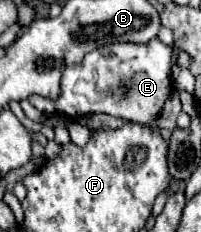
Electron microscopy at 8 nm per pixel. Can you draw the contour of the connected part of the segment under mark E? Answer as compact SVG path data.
M152 39L146 45L136 43L104 45L88 53L82 59L82 63L64 69L58 99L32 95L28 101L38 111L62 113L72 119L78 119L80 115L108 113L136 123L152 123L158 117L164 101L172 93L170 55L172 55L170 47L166 47L160 39Z

